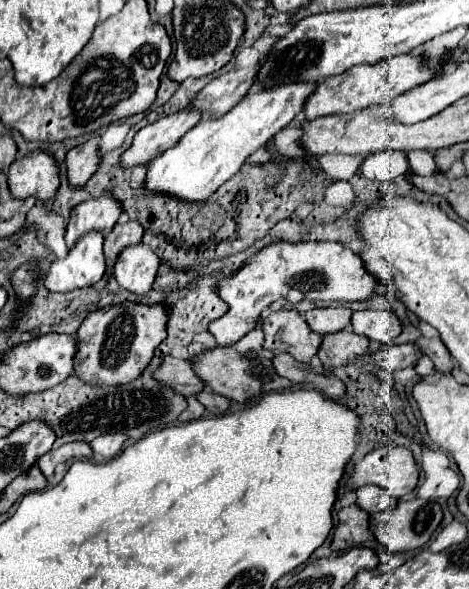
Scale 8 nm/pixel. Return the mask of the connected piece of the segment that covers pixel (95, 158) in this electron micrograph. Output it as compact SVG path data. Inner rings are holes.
M93 135L87 143L71 149L67 153L65 165L69 171L69 183L71 185L85 185L87 179L91 179L91 175L95 173L95 169L99 169L99 135Z

